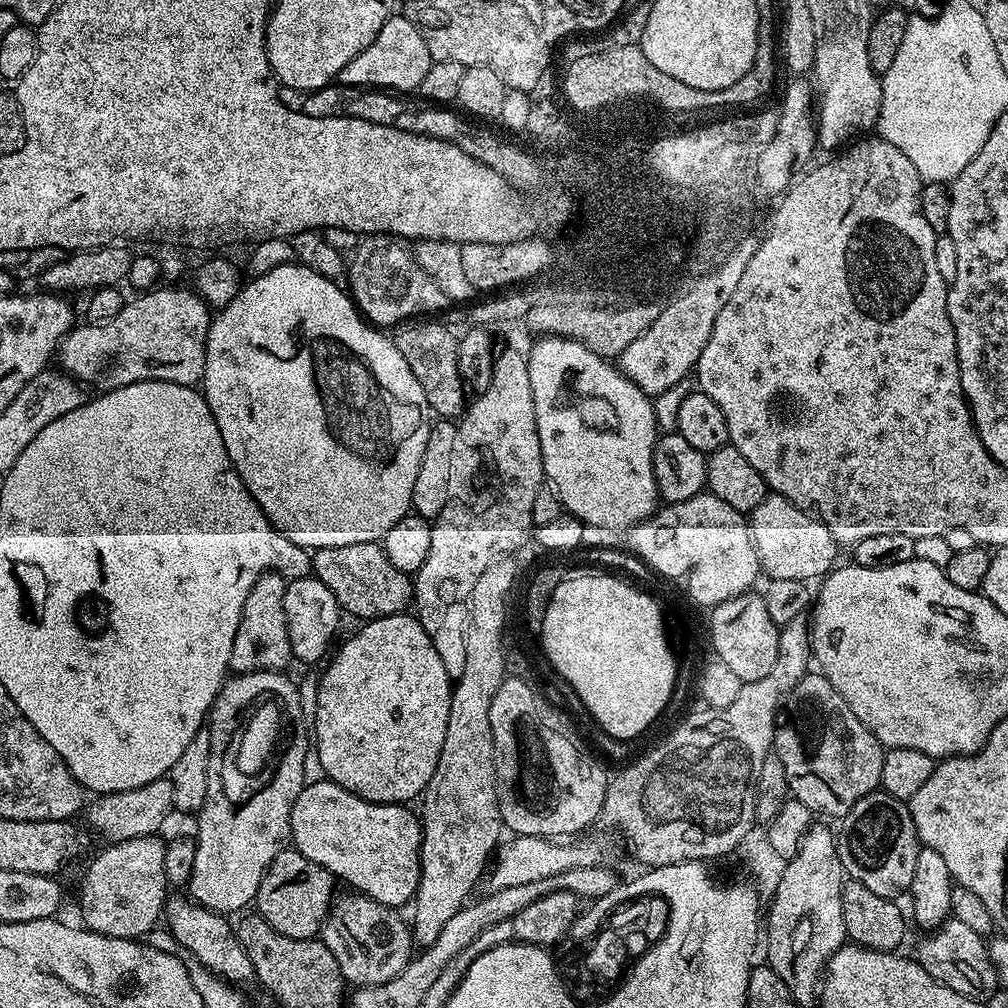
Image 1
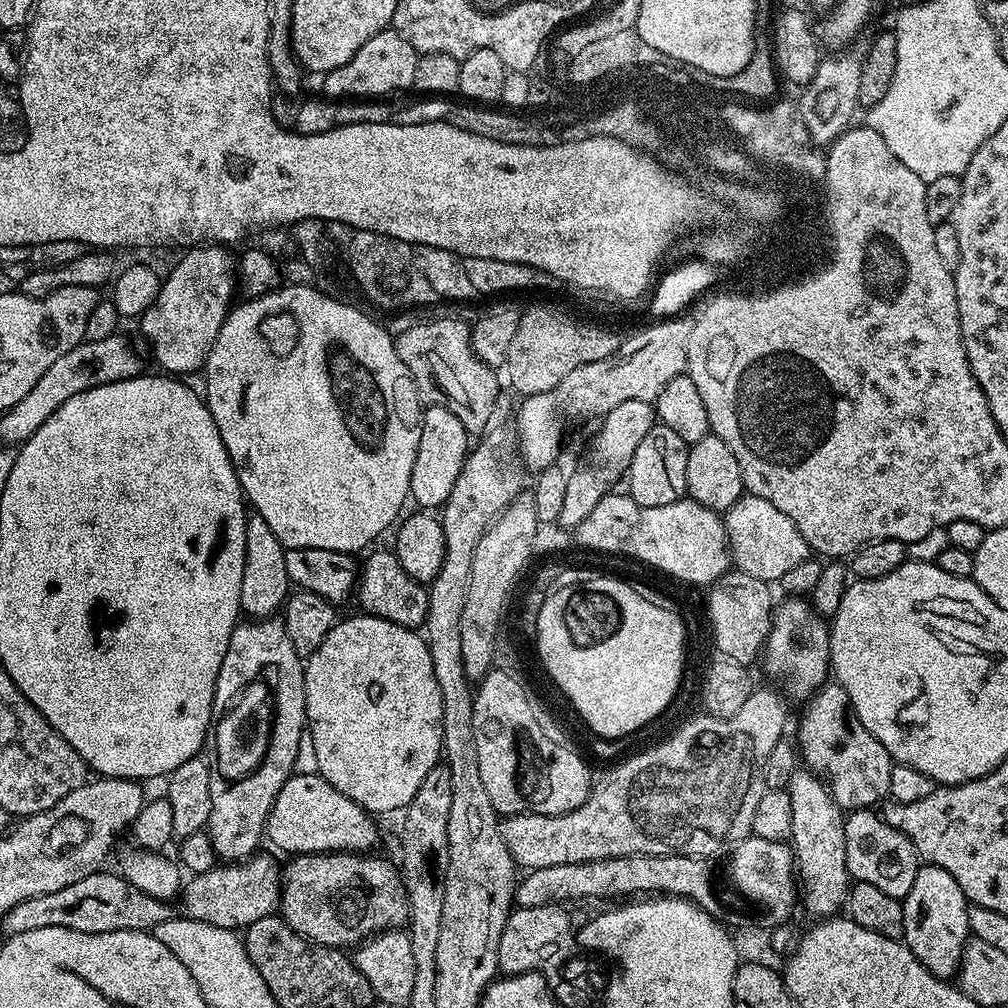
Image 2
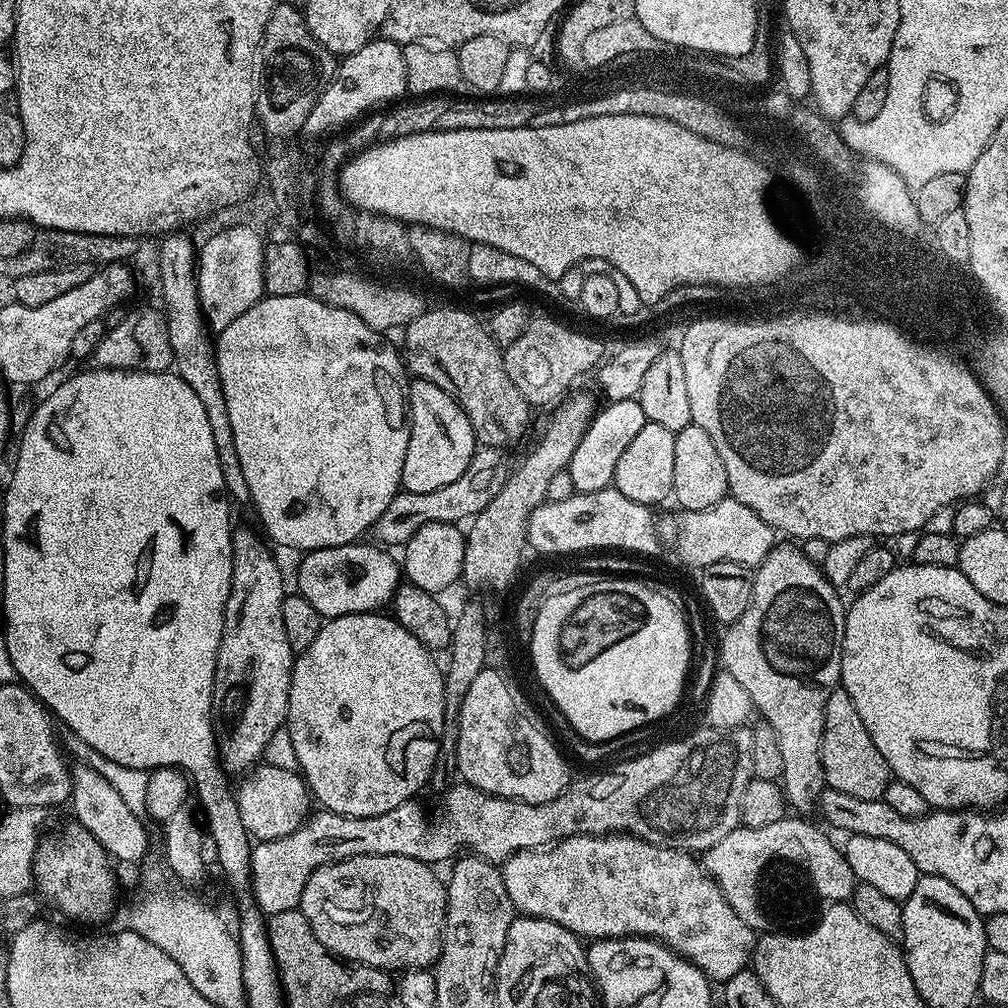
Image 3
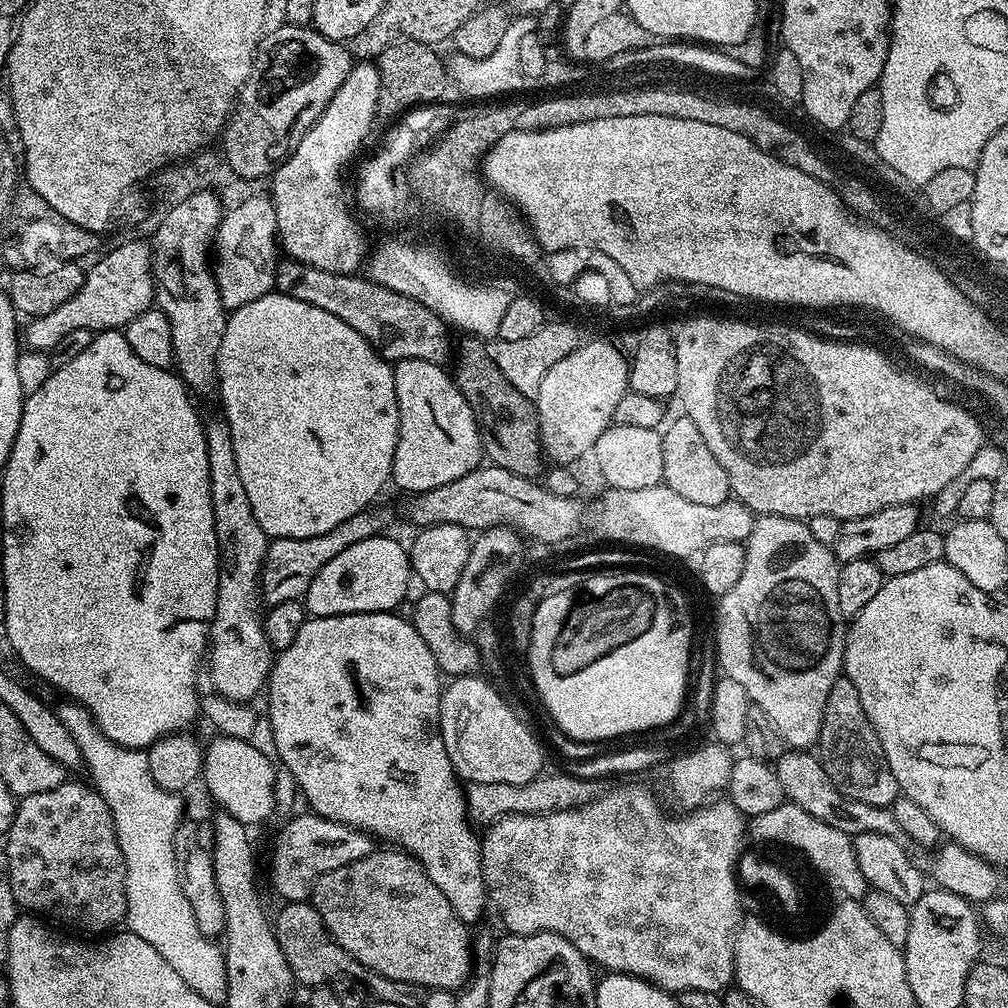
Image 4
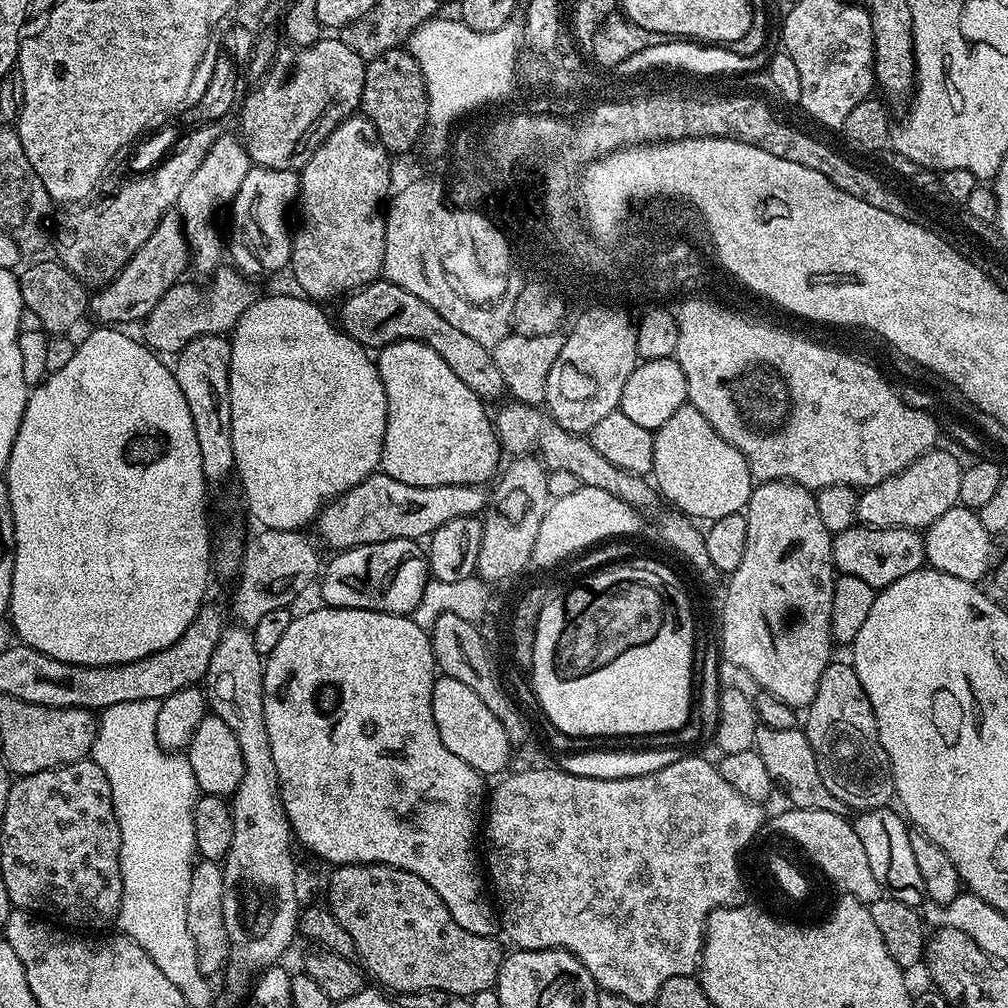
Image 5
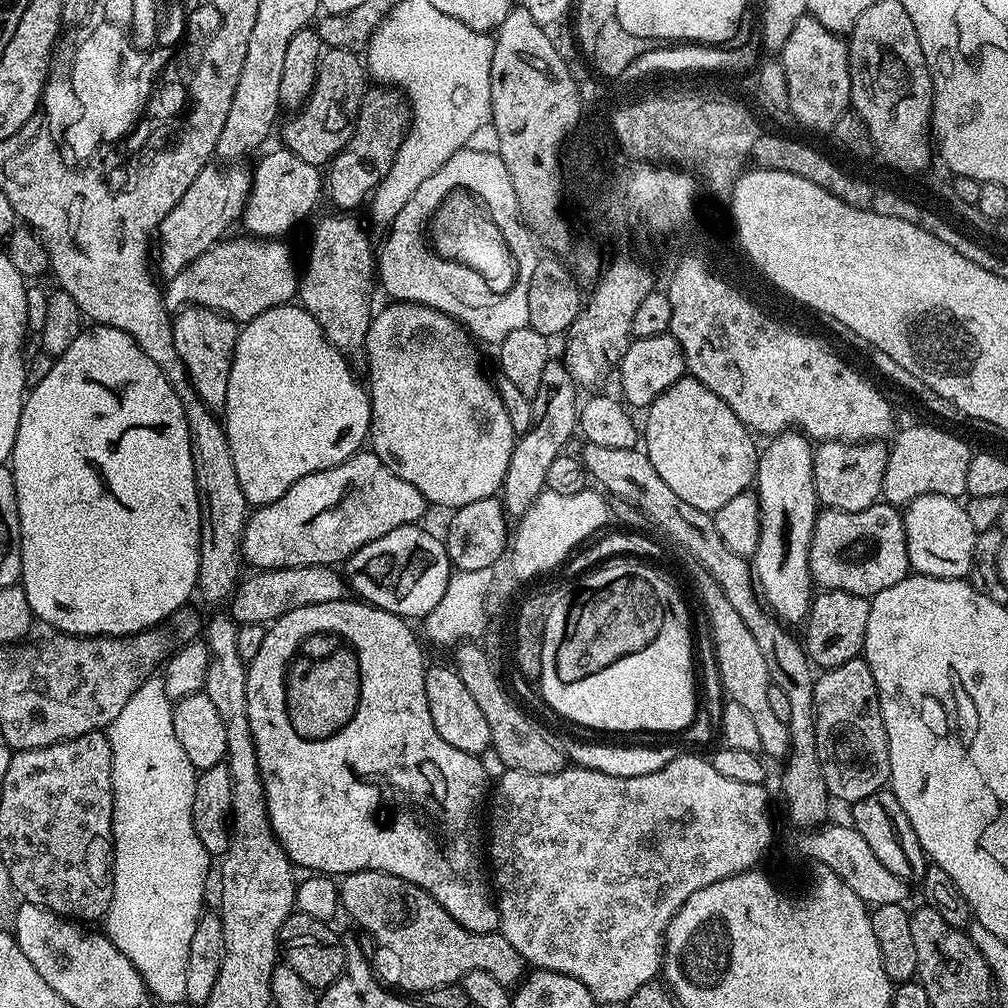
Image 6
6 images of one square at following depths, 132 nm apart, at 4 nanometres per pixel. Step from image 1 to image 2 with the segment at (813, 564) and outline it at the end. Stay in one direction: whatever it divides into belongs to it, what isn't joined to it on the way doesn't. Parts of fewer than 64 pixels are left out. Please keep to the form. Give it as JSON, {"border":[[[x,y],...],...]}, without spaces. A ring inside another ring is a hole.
{"border":[[[743,495],[734,506],[723,513],[724,532],[728,535],[730,560],[739,571],[765,582],[778,582],[798,562],[809,559],[810,549],[806,538],[798,534],[798,526],[766,498]]]}

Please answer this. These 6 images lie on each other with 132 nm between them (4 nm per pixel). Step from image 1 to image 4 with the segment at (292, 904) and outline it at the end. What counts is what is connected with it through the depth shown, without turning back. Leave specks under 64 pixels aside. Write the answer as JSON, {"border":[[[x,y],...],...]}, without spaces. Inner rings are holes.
{"border":[[[373,850],[366,858],[358,858],[350,866],[338,866],[338,870],[330,870],[316,880],[310,902],[318,910],[331,943],[346,950],[355,963],[386,978],[423,984],[428,990],[463,988],[474,972],[474,944],[470,936],[468,940],[469,925],[460,921],[415,855],[403,850],[388,851],[392,852]]]}

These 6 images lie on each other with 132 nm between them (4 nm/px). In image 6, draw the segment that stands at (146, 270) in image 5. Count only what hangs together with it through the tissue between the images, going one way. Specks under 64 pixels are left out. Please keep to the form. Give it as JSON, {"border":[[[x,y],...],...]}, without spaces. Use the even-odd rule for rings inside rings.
{"border":[[[209,166],[203,168],[190,182],[190,190],[178,198],[178,206],[162,218],[158,229],[160,236],[160,272],[164,278],[176,276],[186,266],[190,266],[206,250],[225,239],[228,227],[239,221],[244,214],[244,203],[248,201],[248,191],[252,189],[249,169],[244,166]]]}

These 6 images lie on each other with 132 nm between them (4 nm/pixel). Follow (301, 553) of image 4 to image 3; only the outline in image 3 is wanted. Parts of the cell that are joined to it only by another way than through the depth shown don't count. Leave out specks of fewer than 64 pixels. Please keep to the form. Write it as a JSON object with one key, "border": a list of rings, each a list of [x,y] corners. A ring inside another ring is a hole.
{"border":[[[477,447],[470,466],[462,470],[462,478],[454,478],[454,482],[449,482],[447,486],[438,486],[438,490],[430,490],[426,494],[403,490],[397,492],[390,506],[386,506],[386,510],[382,510],[382,514],[376,519],[375,539],[384,546],[403,546],[410,538],[414,538],[414,534],[418,534],[418,530],[422,530],[422,526],[430,522],[459,525],[460,520],[471,521],[473,516],[477,516],[491,502],[494,494],[502,490],[504,481],[508,479],[510,468],[509,465],[504,465],[504,455],[498,448]]]}

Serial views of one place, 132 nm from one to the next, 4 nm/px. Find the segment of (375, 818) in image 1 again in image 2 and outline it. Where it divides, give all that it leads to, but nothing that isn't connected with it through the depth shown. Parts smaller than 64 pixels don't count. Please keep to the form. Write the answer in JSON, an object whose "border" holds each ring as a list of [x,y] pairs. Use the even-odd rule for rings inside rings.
{"border":[[[293,774],[278,792],[266,825],[267,843],[287,854],[317,852],[350,852],[368,854],[376,844],[376,824],[373,813],[358,806],[346,794],[334,790],[321,776]]]}

